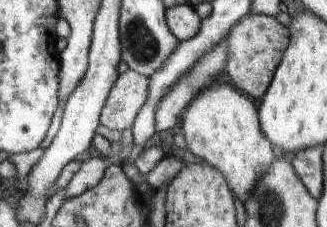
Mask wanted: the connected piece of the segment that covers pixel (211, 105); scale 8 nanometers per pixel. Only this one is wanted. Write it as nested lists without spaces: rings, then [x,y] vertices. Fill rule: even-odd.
[[[219,80],[193,97],[183,113],[180,127],[193,158],[204,160],[222,171],[230,182],[231,191],[244,206],[247,199],[254,198],[258,183],[266,177],[275,157],[270,139],[263,135],[262,127],[259,127],[259,114],[253,105],[253,98],[245,97],[238,88]]]

